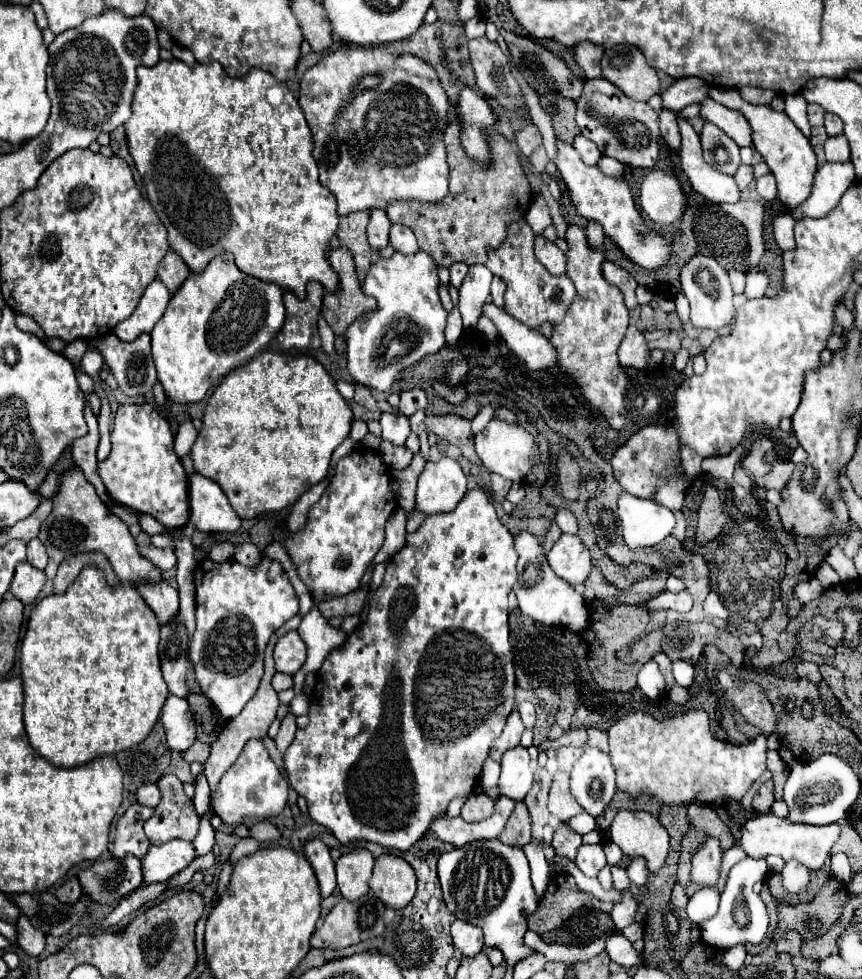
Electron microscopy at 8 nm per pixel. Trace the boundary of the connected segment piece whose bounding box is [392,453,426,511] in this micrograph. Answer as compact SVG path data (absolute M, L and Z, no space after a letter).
M420 453L414 455L412 465L406 471L394 471L392 473L392 491L396 493L398 505L406 511L412 511L414 507L414 495L416 495L416 479L424 469L424 459Z

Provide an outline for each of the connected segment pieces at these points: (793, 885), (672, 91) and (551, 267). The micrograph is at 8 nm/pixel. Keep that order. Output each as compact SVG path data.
M788 861L782 871L782 879L784 879L784 889L788 893L800 893L810 885L810 869L806 869L800 863Z
M684 77L684 79L676 79L664 93L662 93L662 105L664 109L672 109L672 111L680 111L692 103L700 103L708 97L708 89L710 85L700 79L700 77Z
M536 235L534 241L534 253L538 261L552 273L560 275L566 271L566 255L560 251L560 247L554 241L548 241L544 235Z

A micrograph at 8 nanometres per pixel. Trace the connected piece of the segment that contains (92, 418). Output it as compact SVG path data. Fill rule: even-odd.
M85 398L84 417L86 417L86 423L88 423L88 433L84 437L78 437L72 443L72 459L74 459L76 465L80 465L80 469L86 475L86 479L96 487L98 495L102 497L102 501L108 503L110 497L104 491L104 485L102 485L102 481L100 481L100 477L96 473L96 465L98 465L96 447L98 447L98 441L100 441L100 431L98 431L96 415L94 415L87 398Z

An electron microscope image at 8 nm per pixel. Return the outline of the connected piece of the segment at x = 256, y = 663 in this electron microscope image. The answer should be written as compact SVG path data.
M262 553L262 563L258 569L250 569L230 559L226 563L214 563L204 559L194 571L196 585L196 633L190 645L190 661L194 663L196 683L200 691L218 707L218 711L232 719L258 691L260 679L264 675L264 649L274 631L278 631L288 619L298 613L298 597L288 581L286 571L278 561L268 561Z

